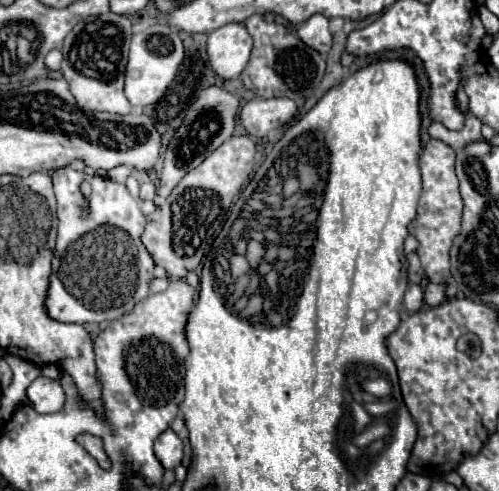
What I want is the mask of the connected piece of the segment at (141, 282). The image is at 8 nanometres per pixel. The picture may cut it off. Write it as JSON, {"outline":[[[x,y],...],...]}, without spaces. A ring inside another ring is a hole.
{"outline":[[[64,166],[52,172],[54,182],[54,196],[56,196],[56,216],[58,216],[58,236],[56,248],[52,258],[52,272],[50,272],[50,286],[46,292],[44,308],[52,320],[70,322],[70,324],[88,324],[88,322],[104,322],[116,320],[128,314],[136,302],[148,296],[148,282],[154,278],[154,262],[146,248],[140,242],[146,218],[140,212],[140,200],[132,198],[124,184],[116,184],[110,178],[102,176],[88,176],[84,172],[76,172],[70,166]],[[82,180],[92,184],[92,194],[88,198],[88,208],[84,216],[84,196],[80,194],[78,186]]]}

